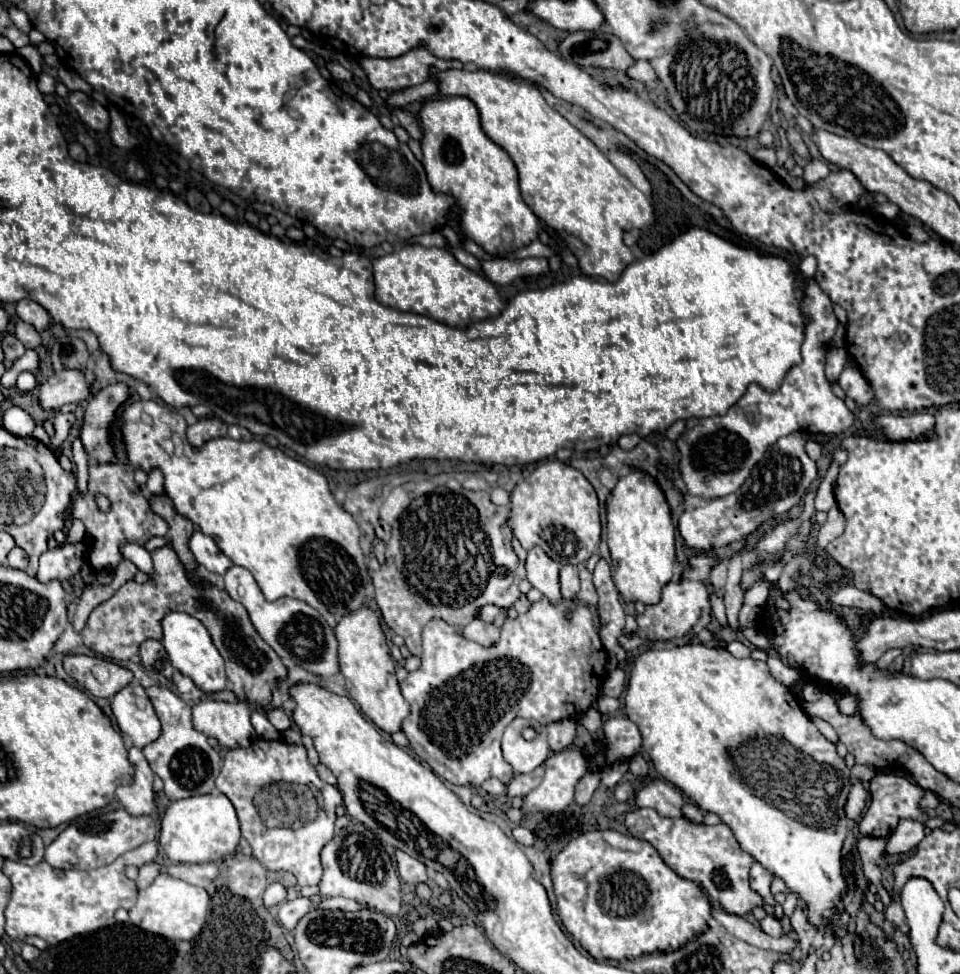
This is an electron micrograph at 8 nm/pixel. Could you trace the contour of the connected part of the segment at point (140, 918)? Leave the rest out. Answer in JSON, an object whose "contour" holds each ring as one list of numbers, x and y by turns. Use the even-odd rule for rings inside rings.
{"contour":[[161,874,157,876,157,880,153,880,151,886,139,890,139,898,135,906,129,910,129,918,135,926,165,936,169,940,193,940,205,924,207,910,209,894,205,888,197,888,169,874]]}

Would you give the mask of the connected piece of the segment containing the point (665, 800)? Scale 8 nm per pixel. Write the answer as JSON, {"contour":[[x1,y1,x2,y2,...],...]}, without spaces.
{"contour":[[661,778,651,780,643,790,635,794,635,804,639,808,653,808,661,816,669,816,669,818,681,816,683,802,685,802,683,794,673,784]]}

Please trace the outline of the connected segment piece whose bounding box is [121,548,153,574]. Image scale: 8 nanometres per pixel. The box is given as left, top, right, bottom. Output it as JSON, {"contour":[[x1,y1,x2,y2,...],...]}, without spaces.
{"contour":[[121,548,121,554,123,554,123,558,131,560,141,572,145,572,145,574,151,574,153,572,153,562,151,562,151,556,149,556,147,550,129,552,129,548]]}

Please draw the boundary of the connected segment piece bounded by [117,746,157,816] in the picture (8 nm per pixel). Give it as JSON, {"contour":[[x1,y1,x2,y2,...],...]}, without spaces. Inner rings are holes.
{"contour":[[139,748,129,750,129,762,135,768,133,782,117,788,117,798,121,806,133,816,149,816,155,812,155,796,153,796,153,772]]}

